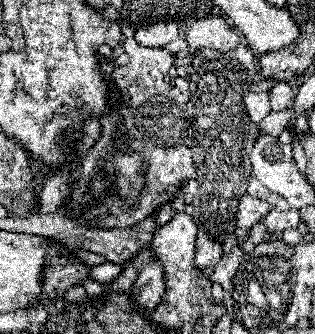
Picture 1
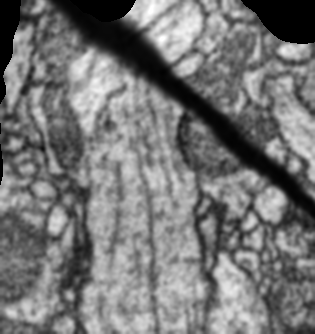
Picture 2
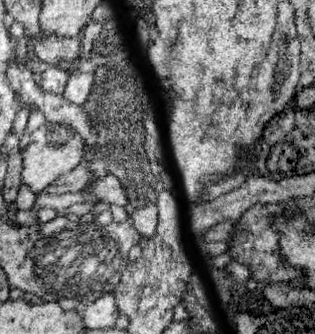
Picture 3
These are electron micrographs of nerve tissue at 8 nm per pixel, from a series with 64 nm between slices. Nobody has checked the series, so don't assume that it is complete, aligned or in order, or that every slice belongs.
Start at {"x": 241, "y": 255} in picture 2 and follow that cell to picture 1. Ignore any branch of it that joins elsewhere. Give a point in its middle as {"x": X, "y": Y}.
{"x": 206, "y": 253}

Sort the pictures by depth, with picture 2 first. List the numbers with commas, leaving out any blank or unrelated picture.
2, 3, 1

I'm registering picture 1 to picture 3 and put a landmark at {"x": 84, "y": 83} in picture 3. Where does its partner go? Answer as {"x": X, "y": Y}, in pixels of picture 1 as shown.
{"x": 249, "y": 105}

